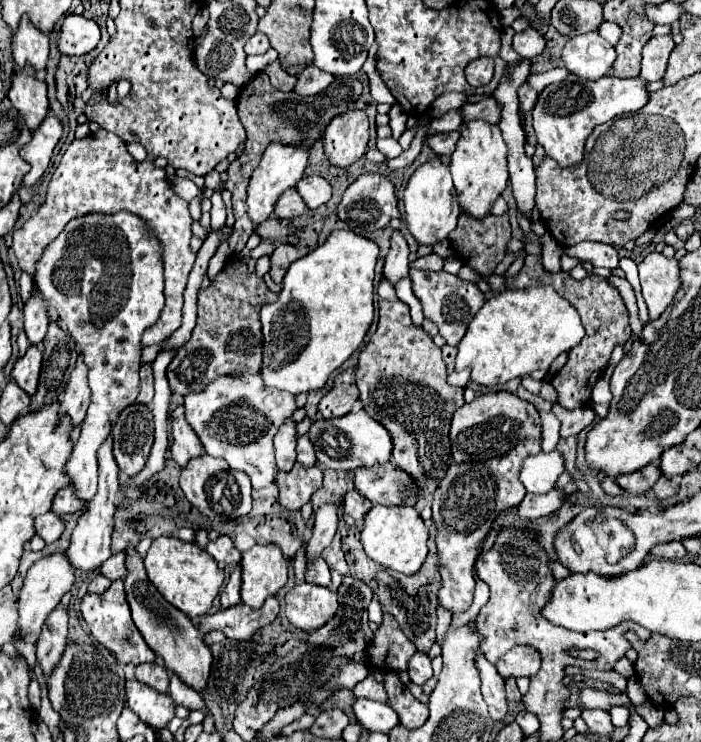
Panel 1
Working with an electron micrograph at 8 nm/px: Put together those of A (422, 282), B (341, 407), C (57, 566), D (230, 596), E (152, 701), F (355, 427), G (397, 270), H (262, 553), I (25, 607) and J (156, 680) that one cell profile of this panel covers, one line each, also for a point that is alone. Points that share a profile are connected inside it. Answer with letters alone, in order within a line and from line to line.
A
B
C I
D
E
F
G
H
J

